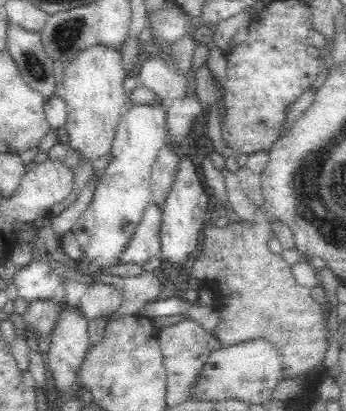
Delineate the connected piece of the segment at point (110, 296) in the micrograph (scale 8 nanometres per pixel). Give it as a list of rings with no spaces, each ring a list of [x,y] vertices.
[[[95,283],[95,285],[89,285],[86,288],[78,305],[90,320],[117,311],[123,301],[121,294],[113,285]]]

